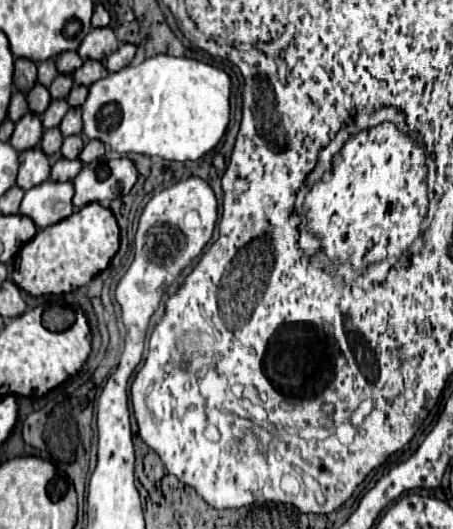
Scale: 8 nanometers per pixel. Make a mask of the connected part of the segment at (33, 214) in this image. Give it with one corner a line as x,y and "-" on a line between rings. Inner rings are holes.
46,179
44,183
26,191
20,205
20,213
30,217
38,229
44,229
66,219
72,213
72,195
74,195
72,181
58,183
-
58,203
64,203
64,209
56,211

